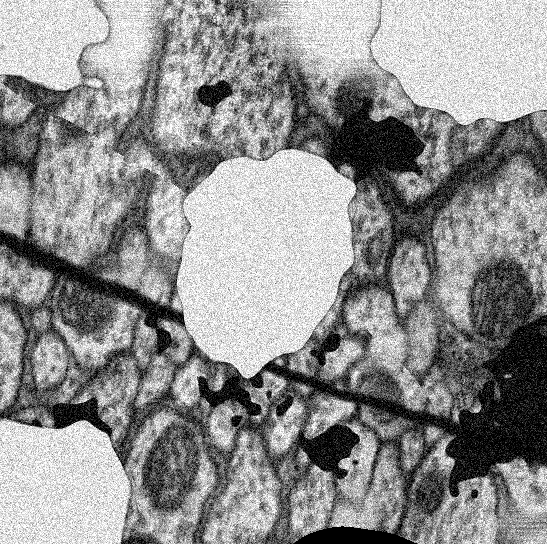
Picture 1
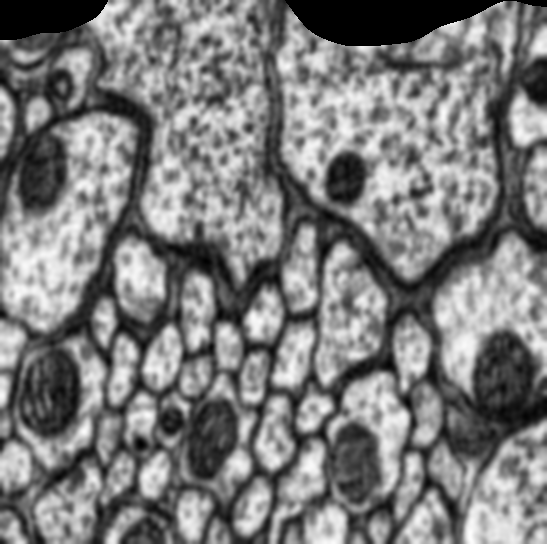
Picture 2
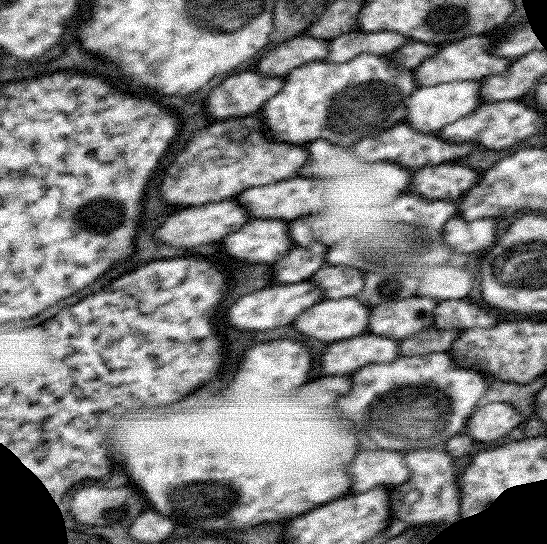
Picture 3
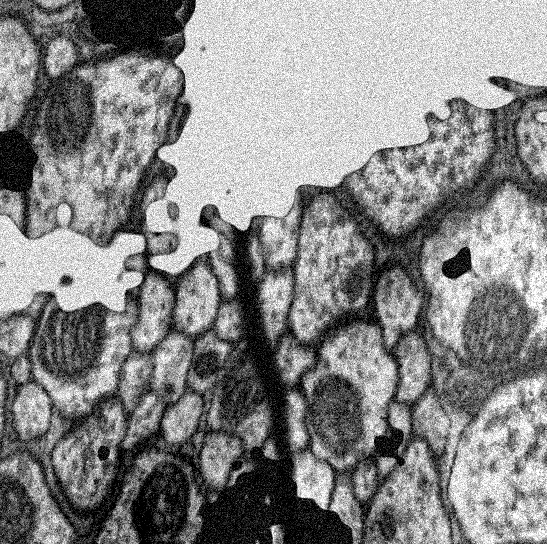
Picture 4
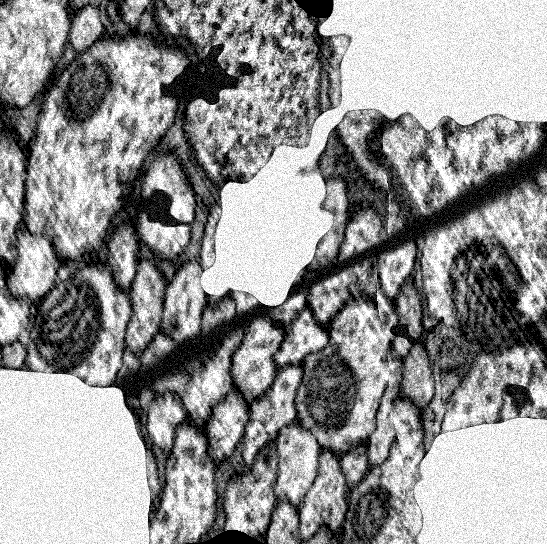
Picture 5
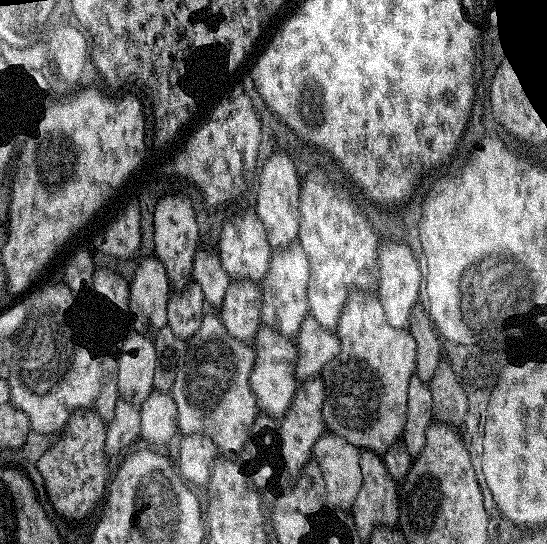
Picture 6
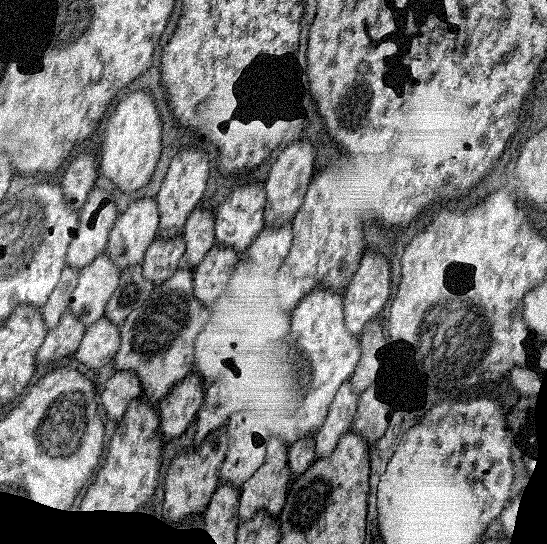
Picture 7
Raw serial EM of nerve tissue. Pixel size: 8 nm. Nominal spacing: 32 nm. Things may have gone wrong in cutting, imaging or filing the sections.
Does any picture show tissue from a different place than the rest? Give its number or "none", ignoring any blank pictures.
none

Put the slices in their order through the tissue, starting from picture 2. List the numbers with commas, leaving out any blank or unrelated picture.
2, 4, 1, 3, 5, 7, 6

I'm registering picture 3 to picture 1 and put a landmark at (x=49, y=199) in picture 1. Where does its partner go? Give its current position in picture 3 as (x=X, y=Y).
(x=307, y=489)

